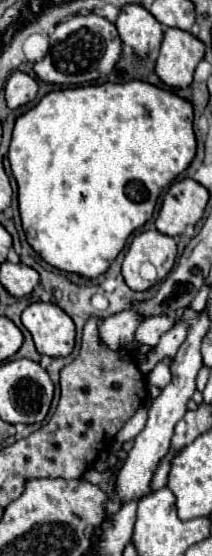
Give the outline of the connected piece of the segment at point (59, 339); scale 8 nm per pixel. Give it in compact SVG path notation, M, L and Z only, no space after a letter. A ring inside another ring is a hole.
M34 302L22 312L36 350L46 356L68 356L74 348L74 322L54 302Z

